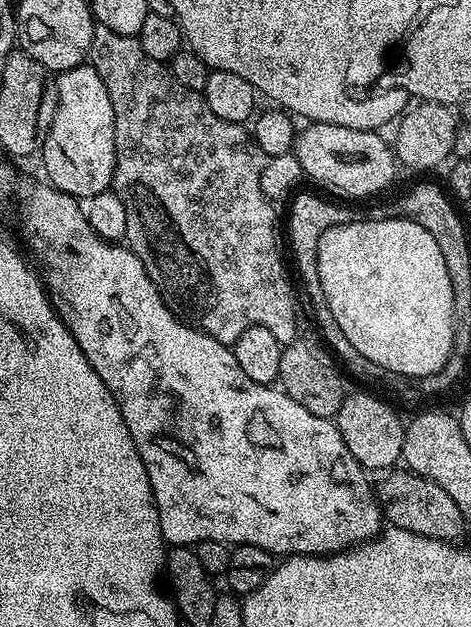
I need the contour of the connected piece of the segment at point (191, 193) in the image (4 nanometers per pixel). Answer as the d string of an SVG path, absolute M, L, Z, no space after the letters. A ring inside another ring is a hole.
M95 26L92 45L88 56L89 66L100 73L100 81L104 81L104 89L108 89L108 97L112 97L112 113L114 114L114 182L112 190L124 201L124 213L128 213L126 226L125 246L140 257L140 265L152 277L152 285L161 293L162 299L179 319L187 322L192 327L197 327L208 337L227 345L233 345L249 327L263 327L284 345L293 343L298 335L298 303L294 300L294 287L286 276L286 267L282 264L282 251L278 248L278 215L275 204L264 197L260 189L260 167L250 156L252 139L247 128L241 123L224 121L224 117L216 117L212 109L208 109L205 94L193 91L180 85L176 77L172 77L166 63L156 61L144 53L140 41L133 35L112 33L112 29Z

